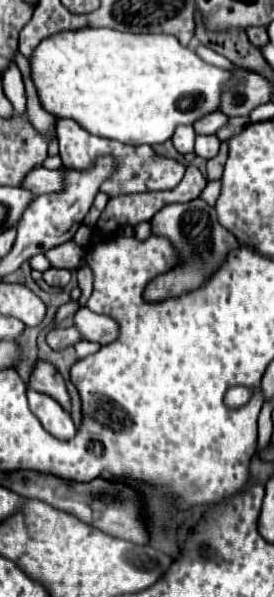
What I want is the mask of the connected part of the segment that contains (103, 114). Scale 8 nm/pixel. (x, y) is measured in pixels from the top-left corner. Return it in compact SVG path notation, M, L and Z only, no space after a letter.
M83 27L83 29L75 29L75 31L61 31L55 33L51 37L47 37L45 41L41 41L35 51L29 57L29 65L31 65L31 79L35 83L41 107L55 115L57 119L73 119L77 121L85 131L97 135L97 137L105 137L105 139L115 139L121 143L129 143L129 145L157 145L157 143L165 143L167 139L171 139L173 131L177 125L193 125L199 117L215 111L219 107L219 97L221 97L221 89L229 85L229 77L231 71L227 69L219 69L215 65L209 65L205 61L201 61L195 51L191 51L189 47L179 45L179 41L171 35L133 35L133 33L121 33L115 29L107 29L107 27Z

